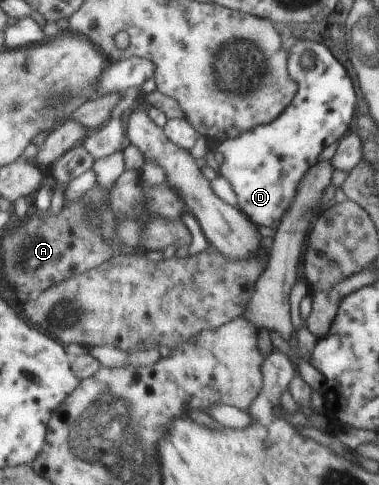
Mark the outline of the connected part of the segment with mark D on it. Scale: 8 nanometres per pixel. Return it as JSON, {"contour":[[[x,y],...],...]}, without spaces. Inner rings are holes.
{"contour":[[[296,39],[296,43],[287,51],[288,76],[297,84],[297,91],[292,102],[268,124],[255,126],[253,129],[237,137],[223,140],[216,147],[216,152],[222,155],[220,176],[224,177],[236,191],[237,208],[254,225],[274,228],[281,216],[287,211],[295,195],[295,186],[302,175],[316,163],[317,155],[330,144],[348,131],[348,123],[354,115],[354,101],[356,93],[354,87],[342,69],[342,65],[328,53],[326,47],[306,39]],[[310,49],[314,55],[314,65],[310,69],[300,67],[300,55]]]}

